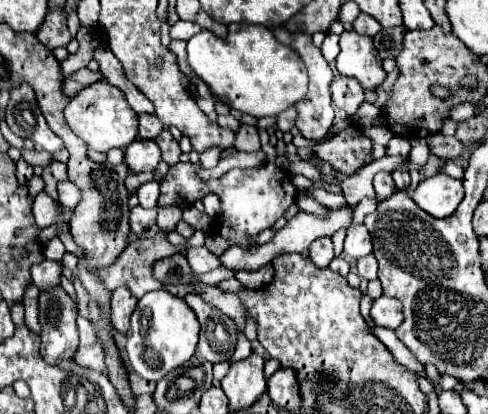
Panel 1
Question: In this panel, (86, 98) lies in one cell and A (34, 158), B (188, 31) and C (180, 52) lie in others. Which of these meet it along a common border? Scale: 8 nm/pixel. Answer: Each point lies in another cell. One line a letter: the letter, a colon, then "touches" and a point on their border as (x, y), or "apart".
A: apart
B: apart
C: apart

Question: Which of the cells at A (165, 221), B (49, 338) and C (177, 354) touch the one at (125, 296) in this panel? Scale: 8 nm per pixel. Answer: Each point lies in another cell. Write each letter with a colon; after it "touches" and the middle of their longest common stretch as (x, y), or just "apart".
A: apart
B: apart
C: touches (130, 316)

